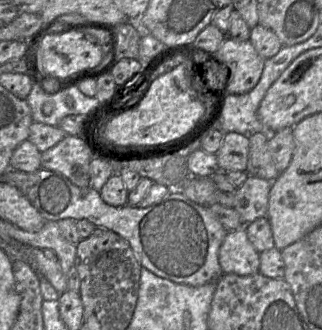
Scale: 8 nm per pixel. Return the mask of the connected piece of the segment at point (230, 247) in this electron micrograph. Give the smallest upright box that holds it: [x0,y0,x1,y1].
[219,227,259,276]

